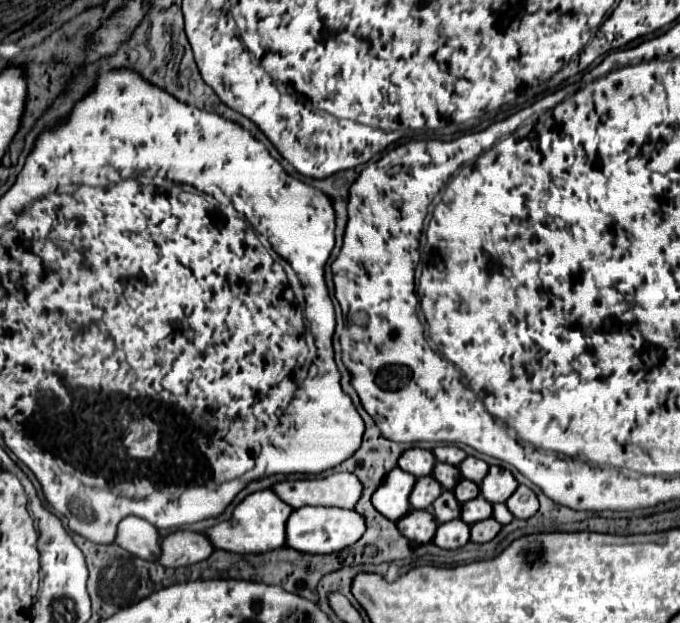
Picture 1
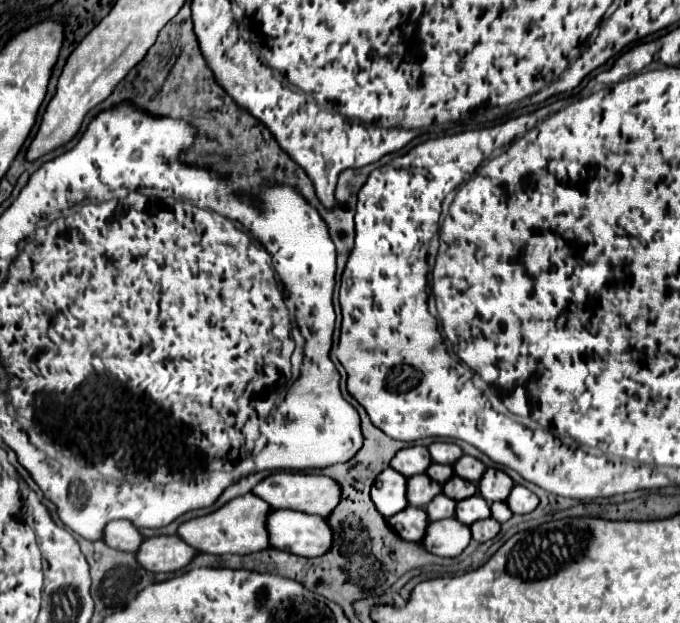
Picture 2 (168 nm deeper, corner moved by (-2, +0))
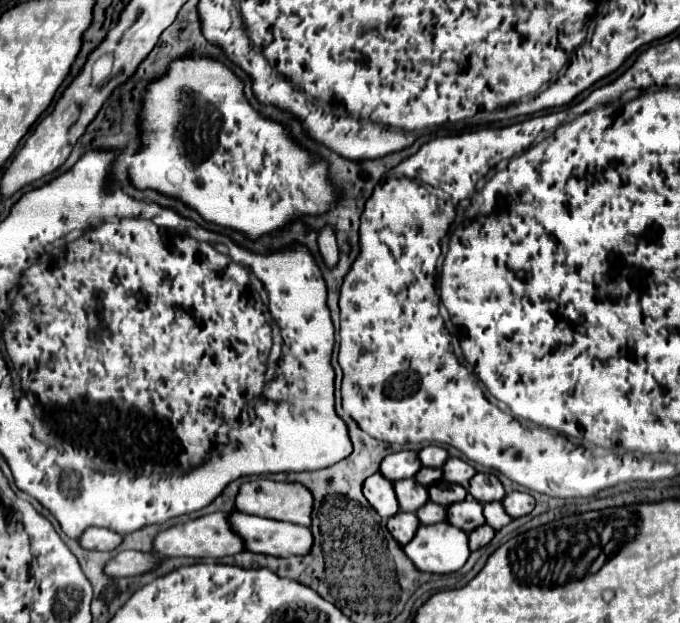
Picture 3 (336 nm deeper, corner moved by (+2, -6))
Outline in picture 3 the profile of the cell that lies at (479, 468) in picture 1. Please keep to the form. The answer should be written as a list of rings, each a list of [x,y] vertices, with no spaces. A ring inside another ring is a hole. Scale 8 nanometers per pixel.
[[[450,458],[448,464],[444,464],[442,472],[444,472],[444,480],[448,480],[452,484],[460,484],[464,488],[468,488],[470,480],[476,474],[476,470],[470,464],[466,464],[464,460],[460,460],[460,458]]]

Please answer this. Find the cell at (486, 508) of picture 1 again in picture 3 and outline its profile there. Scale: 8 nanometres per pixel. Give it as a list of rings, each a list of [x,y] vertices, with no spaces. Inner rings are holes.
[[[468,498],[468,500],[460,502],[460,504],[448,506],[448,522],[458,526],[464,532],[472,532],[480,524],[484,524],[482,504],[472,500],[472,498]]]

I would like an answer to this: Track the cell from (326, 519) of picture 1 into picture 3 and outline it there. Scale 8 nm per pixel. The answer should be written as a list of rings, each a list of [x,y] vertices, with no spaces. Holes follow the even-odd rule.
[[[232,512],[232,528],[244,538],[244,546],[250,552],[270,554],[278,558],[306,556],[312,550],[314,536],[310,528],[298,524],[284,524],[244,512]]]

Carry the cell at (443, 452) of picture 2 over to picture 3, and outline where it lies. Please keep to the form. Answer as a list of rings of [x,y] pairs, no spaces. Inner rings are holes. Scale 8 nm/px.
[[[426,446],[420,450],[420,462],[422,466],[430,466],[430,468],[442,468],[448,460],[448,452],[440,446]]]

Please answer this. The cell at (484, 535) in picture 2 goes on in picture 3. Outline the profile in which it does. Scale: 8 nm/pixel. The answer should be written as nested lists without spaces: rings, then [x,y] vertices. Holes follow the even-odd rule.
[[[482,524],[480,528],[470,532],[470,548],[476,550],[480,546],[486,546],[492,538],[494,538],[494,528],[488,526],[488,524]]]

